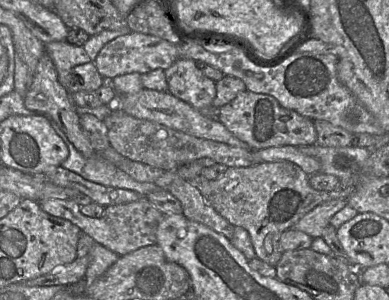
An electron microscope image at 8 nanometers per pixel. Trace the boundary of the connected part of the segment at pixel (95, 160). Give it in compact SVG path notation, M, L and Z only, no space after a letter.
M48 117L48 120L69 150L67 159L61 164L62 167L79 174L89 181L109 187L136 191L141 195L147 195L152 191L161 189L155 183L136 181L111 161L105 159L101 152L96 152L91 157L85 158L54 120L51 117Z

